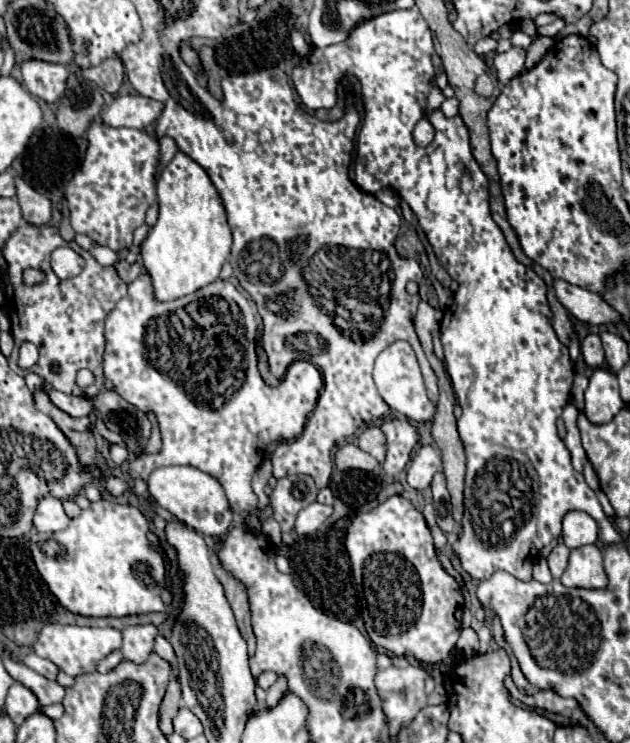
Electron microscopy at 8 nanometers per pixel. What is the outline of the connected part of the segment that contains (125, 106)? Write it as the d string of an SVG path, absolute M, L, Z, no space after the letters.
M126 95L126 97L116 97L112 105L108 105L100 121L110 127L136 127L144 129L146 125L154 123L156 117L162 113L162 103L142 97L142 95Z

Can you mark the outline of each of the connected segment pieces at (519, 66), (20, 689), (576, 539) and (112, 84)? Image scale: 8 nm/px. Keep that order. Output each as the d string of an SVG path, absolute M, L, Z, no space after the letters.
M512 47L506 53L496 53L494 67L498 81L508 83L512 77L516 77L524 69L524 59L526 59L526 49L522 47Z
M14 683L8 689L4 711L16 723L16 727L20 727L20 723L24 723L24 719L28 719L28 715L34 715L38 709L40 709L38 699L24 685Z
M572 511L564 517L562 521L564 525L564 545L568 549L576 549L576 547L584 547L584 545L594 545L598 541L598 525L596 521L582 511Z
M108 57L100 65L96 65L96 67L82 69L80 77L96 83L100 89L104 89L104 91L108 91L108 93L114 95L122 87L124 65L122 65L122 61L118 57Z

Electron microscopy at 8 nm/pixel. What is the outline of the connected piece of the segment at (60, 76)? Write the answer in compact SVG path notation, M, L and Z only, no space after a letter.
M24 61L22 77L24 77L24 87L34 97L52 105L64 93L68 71L62 65L52 65L44 61Z

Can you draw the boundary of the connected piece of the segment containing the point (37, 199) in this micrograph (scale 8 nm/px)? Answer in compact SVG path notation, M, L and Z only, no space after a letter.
M16 177L16 191L18 191L18 203L20 203L20 209L22 209L22 217L28 223L44 225L44 223L50 221L52 205L46 197L42 197L36 189L32 189L20 177Z

